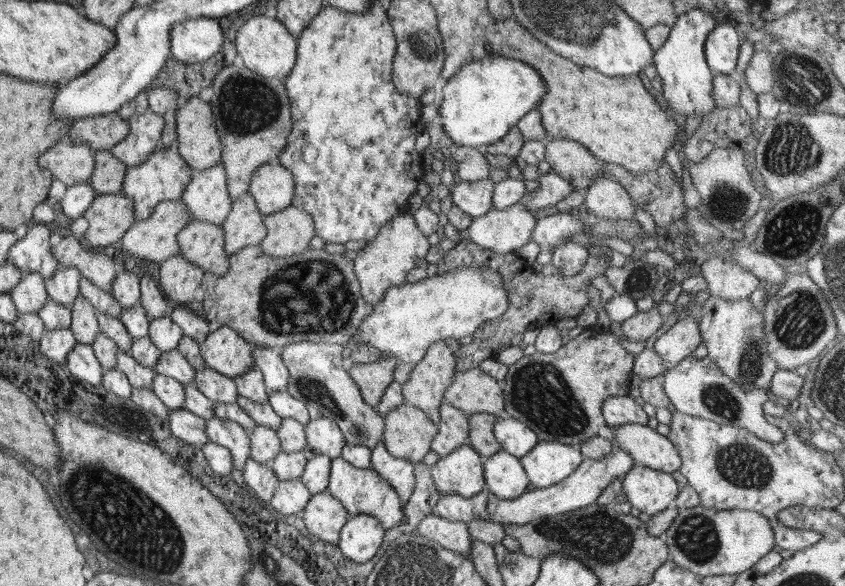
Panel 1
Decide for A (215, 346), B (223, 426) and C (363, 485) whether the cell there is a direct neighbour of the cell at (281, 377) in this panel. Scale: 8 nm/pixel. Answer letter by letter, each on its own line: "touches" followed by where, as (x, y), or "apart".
A: touches (252, 354)
B: apart
C: apart

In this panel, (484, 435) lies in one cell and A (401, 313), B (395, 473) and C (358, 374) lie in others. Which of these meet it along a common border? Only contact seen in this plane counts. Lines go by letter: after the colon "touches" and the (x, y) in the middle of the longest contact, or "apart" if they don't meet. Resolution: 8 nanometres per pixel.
A: apart
B: apart
C: apart

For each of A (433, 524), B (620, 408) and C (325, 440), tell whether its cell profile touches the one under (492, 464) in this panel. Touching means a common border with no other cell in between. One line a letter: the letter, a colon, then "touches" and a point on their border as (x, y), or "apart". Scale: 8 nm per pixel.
A: apart
B: apart
C: apart

